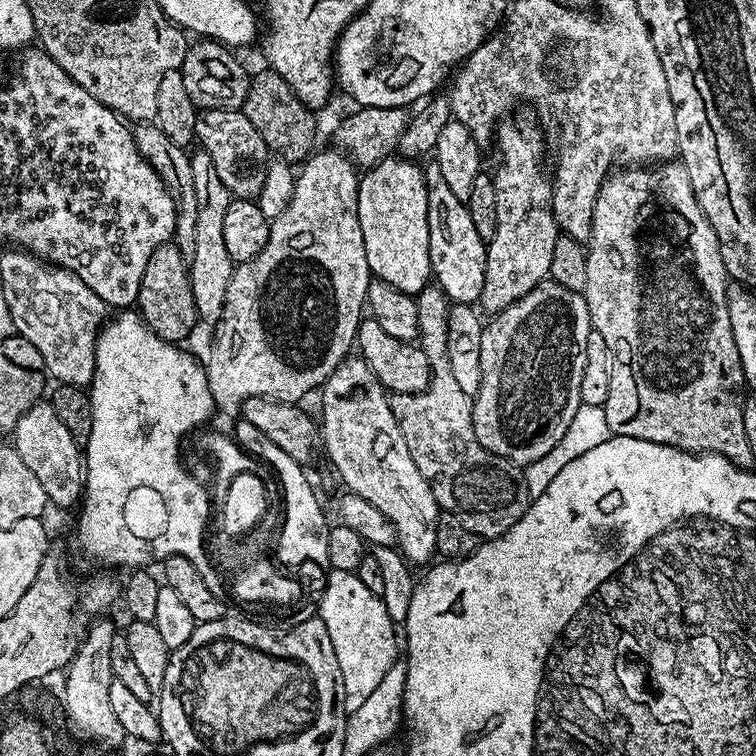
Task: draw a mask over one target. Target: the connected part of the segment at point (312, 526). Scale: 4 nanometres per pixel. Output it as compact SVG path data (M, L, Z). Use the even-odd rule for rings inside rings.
M240 422L237 423L234 439L251 457L263 462L274 476L279 480L282 489L283 505L282 514L287 519L287 527L284 534L284 545L281 547L282 558L292 560L327 560L327 538L330 529L329 522L324 521L324 510L320 506L320 500L308 481L305 469L286 450L278 450L270 438L262 434L262 430L254 430L254 426Z

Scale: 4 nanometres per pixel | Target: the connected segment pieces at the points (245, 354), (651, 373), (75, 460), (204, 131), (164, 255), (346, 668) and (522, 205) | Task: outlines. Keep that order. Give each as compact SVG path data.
M331 150L332 152L313 151L307 160L299 165L294 179L296 185L292 191L290 202L282 214L270 223L270 238L266 238L266 246L254 254L246 262L236 264L232 270L230 286L226 286L226 300L220 320L214 325L216 337L212 344L216 352L212 352L206 359L206 371L208 374L208 385L212 395L212 403L217 409L232 408L239 409L246 398L251 396L265 396L267 400L277 400L283 404L296 404L303 396L308 396L317 391L330 378L330 374L339 364L344 361L345 356L353 351L356 343L356 332L359 330L360 322L366 312L367 290L374 279L370 266L366 262L366 242L362 242L362 226L358 222L358 202L356 201L356 190L358 187L358 169L343 152Z
M656 162L651 166L624 166L621 172L613 171L600 186L600 193L592 211L592 234L590 251L586 262L586 286L583 298L590 310L592 327L606 342L612 355L612 373L610 374L610 394L606 394L604 410L606 421L613 436L626 438L642 438L646 442L658 442L666 446L681 448L683 452L716 452L734 462L739 468L751 469L754 457L750 454L750 446L746 443L746 429L742 423L744 400L740 396L740 387L745 387L744 371L738 354L738 346L734 342L734 330L730 326L730 310L728 309L728 285L730 277L718 238L714 234L714 226L702 214L702 206L698 206L698 198L694 194L694 186L690 186L690 174L686 174L684 165L679 162Z
M38 402L18 418L18 426L14 430L14 447L18 458L26 462L26 466L34 473L34 478L46 490L49 505L57 504L60 508L75 509L84 495L84 457L81 445L70 438L70 430L62 426L58 414L54 414L51 402Z
M199 109L196 114L196 140L202 151L210 154L214 170L218 170L218 178L222 178L222 186L226 186L235 199L256 200L259 197L262 182L266 182L270 153L262 134L254 130L243 110Z
M172 242L158 246L150 254L150 262L146 262L146 270L142 274L142 286L138 290L135 307L144 320L144 325L158 338L179 345L198 325L194 294L188 277L188 264L179 249Z
M329 571L324 596L320 600L318 618L330 630L330 642L334 644L334 654L338 657L339 670L342 671L342 686L344 687L345 713L358 710L366 697L382 682L383 676L390 666L397 663L396 640L398 644L398 628L393 624L390 614L386 614L386 606L380 598L359 580L357 573L348 571Z
M515 116L501 120L494 133L494 145L500 155L500 165L496 172L491 173L494 190L498 193L498 226L494 226L494 238L487 241L486 278L482 282L482 294L478 301L479 307L488 314L506 310L506 306L518 302L530 294L534 286L549 279L550 254L554 254L554 242L558 235L552 209L552 177L549 169L544 169L544 136L530 117Z

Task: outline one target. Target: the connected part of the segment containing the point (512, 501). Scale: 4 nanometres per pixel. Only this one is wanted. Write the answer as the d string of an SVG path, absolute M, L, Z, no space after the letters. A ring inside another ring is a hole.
M439 286L423 288L415 297L417 304L417 326L419 328L418 345L425 352L426 358L431 360L432 376L428 388L420 393L398 393L391 397L390 403L394 418L402 430L402 438L406 438L406 450L410 450L410 458L414 458L414 466L418 466L418 474L426 478L430 490L434 494L441 509L466 526L478 538L492 540L496 536L506 534L518 518L524 516L528 509L530 497L521 465L511 464L506 458L486 450L482 442L474 434L472 425L473 397L462 394L458 390L458 382L454 382L454 374L450 374L450 362L446 354L446 322L450 301Z

